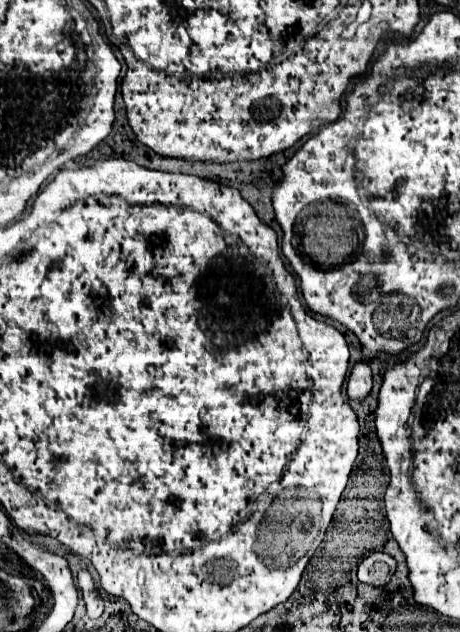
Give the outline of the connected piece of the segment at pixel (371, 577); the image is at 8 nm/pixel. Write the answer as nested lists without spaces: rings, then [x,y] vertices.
[[[374,552],[360,562],[358,580],[372,586],[386,586],[394,572],[396,572],[394,560],[390,560],[390,556],[384,552]]]

